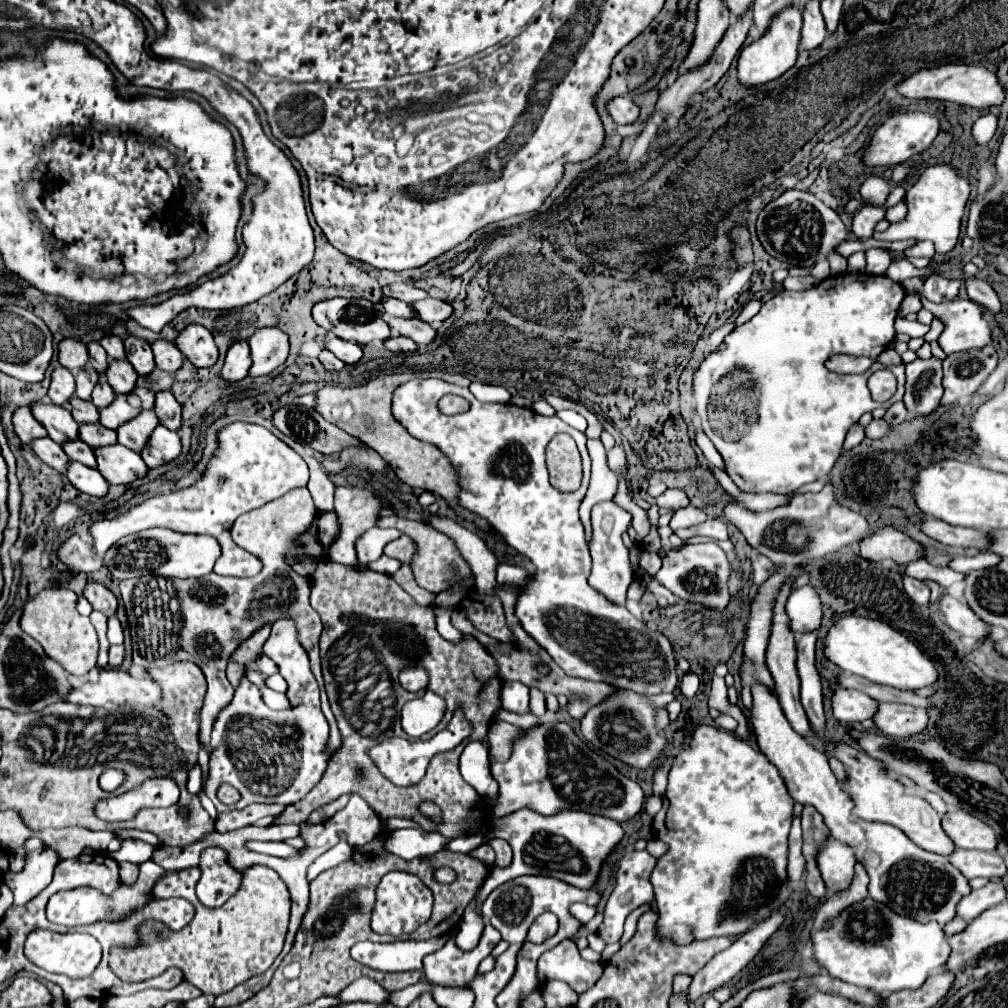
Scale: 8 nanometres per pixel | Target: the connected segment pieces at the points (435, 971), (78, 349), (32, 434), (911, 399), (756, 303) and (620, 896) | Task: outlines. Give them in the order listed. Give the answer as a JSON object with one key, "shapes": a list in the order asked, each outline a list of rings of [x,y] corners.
{"shapes":[[[[486,924],[480,944],[474,950],[464,952],[456,948],[456,942],[450,938],[438,952],[424,958],[424,976],[440,986],[460,988],[474,980],[480,962],[492,952],[492,948],[502,940],[500,932]]],[[[62,340],[58,344],[58,360],[68,370],[80,370],[88,362],[88,350],[86,344],[80,340]]],[[[16,408],[16,414],[12,416],[12,424],[14,424],[14,432],[18,434],[18,438],[24,442],[24,444],[30,444],[34,438],[42,438],[46,436],[46,430],[44,426],[32,418],[32,412],[30,408]]],[[[928,358],[906,364],[904,404],[912,414],[932,414],[942,398],[942,360]]],[[[758,298],[758,300],[752,300],[752,302],[748,302],[746,304],[746,308],[740,312],[740,316],[736,318],[736,326],[740,326],[740,324],[744,324],[744,322],[748,322],[754,314],[758,314],[758,310],[762,308],[762,300]]],[[[630,850],[620,860],[620,868],[616,872],[616,886],[614,886],[614,890],[612,890],[608,902],[606,902],[606,908],[604,908],[604,922],[598,928],[598,936],[606,944],[618,942],[622,938],[624,920],[632,910],[636,910],[642,904],[652,904],[654,902],[654,892],[652,892],[652,886],[650,886],[650,880],[648,880],[650,872],[654,870],[654,864],[656,864],[656,858],[652,858],[646,850],[642,850],[642,852]]]]}

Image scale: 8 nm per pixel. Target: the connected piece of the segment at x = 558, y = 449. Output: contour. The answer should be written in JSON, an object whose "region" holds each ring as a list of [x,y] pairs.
{"region":[[[556,434],[546,448],[550,484],[560,492],[576,492],[582,482],[582,464],[576,442],[568,434]]]}

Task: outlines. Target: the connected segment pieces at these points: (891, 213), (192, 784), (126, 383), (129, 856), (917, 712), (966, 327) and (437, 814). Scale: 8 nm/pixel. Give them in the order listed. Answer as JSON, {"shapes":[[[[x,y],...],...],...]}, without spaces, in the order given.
{"shapes":[[[[902,200],[902,202],[898,202],[896,206],[890,206],[890,208],[886,210],[886,220],[888,220],[890,224],[894,224],[896,220],[904,220],[904,214],[908,212],[906,208],[908,208],[908,206],[904,204],[904,200]]],[[[196,764],[188,774],[190,774],[188,776],[188,792],[190,794],[200,792],[200,788],[202,788],[202,768],[200,768],[200,764]]],[[[112,360],[112,362],[108,362],[106,380],[114,388],[116,394],[132,392],[134,384],[136,384],[136,378],[138,378],[138,374],[132,368],[132,364],[128,364],[128,360]]],[[[122,840],[120,850],[116,852],[106,852],[106,856],[110,856],[116,862],[132,862],[132,864],[142,864],[146,860],[152,858],[154,846],[140,842],[140,840]]],[[[880,702],[876,716],[872,720],[882,734],[904,738],[914,736],[926,728],[928,712],[924,708],[916,708],[910,704]]],[[[922,298],[922,306],[932,314],[938,314],[938,318],[944,322],[938,344],[946,354],[992,344],[992,330],[982,316],[982,306],[974,304],[972,300],[956,298],[944,304],[932,304]]],[[[423,802],[420,805],[419,809],[423,814],[430,817],[435,824],[438,824],[441,821],[441,812],[439,810],[439,807],[433,802]]]]}

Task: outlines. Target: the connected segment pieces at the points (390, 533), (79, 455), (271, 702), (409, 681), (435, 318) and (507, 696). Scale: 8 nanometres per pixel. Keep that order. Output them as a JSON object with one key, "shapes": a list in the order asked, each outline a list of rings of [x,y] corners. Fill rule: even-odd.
{"shapes":[[[[370,528],[356,540],[356,556],[358,564],[368,564],[372,560],[378,560],[382,556],[382,544],[392,542],[402,533],[396,528]]],[[[68,440],[68,444],[62,444],[66,456],[70,460],[76,460],[76,462],[82,462],[86,466],[92,466],[96,468],[96,458],[92,454],[92,448],[88,448],[88,444],[84,444],[82,440]]],[[[258,678],[258,680],[256,680],[256,684],[258,684],[258,686],[260,686],[260,690],[262,690],[264,702],[266,702],[272,710],[284,710],[284,708],[288,708],[288,700],[286,700],[286,696],[284,696],[284,694],[278,694],[278,692],[274,692],[274,690],[266,688],[262,678]]],[[[406,666],[400,672],[400,684],[404,690],[408,692],[420,692],[424,690],[428,684],[428,675],[422,666]]],[[[424,298],[424,300],[412,302],[410,306],[416,312],[416,316],[428,324],[440,324],[442,320],[446,320],[452,314],[452,306],[446,304],[444,300],[436,300],[436,298]]],[[[506,682],[502,688],[502,706],[510,712],[528,712],[528,686],[520,682]]]]}

